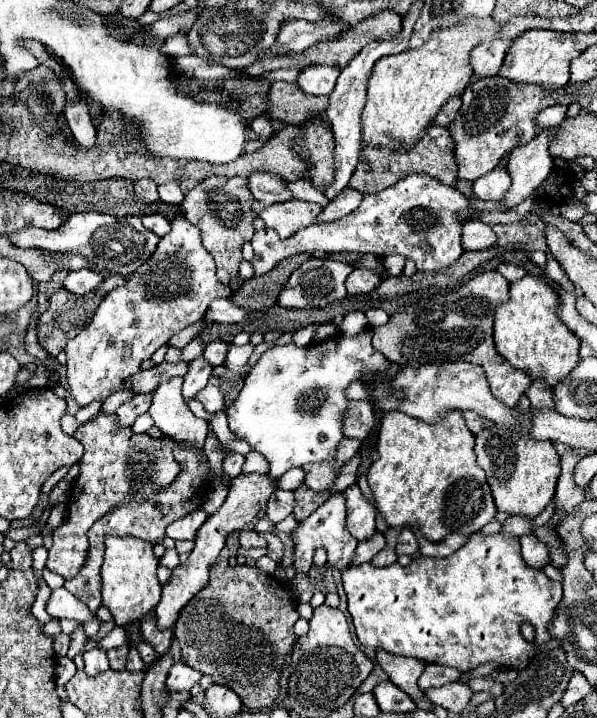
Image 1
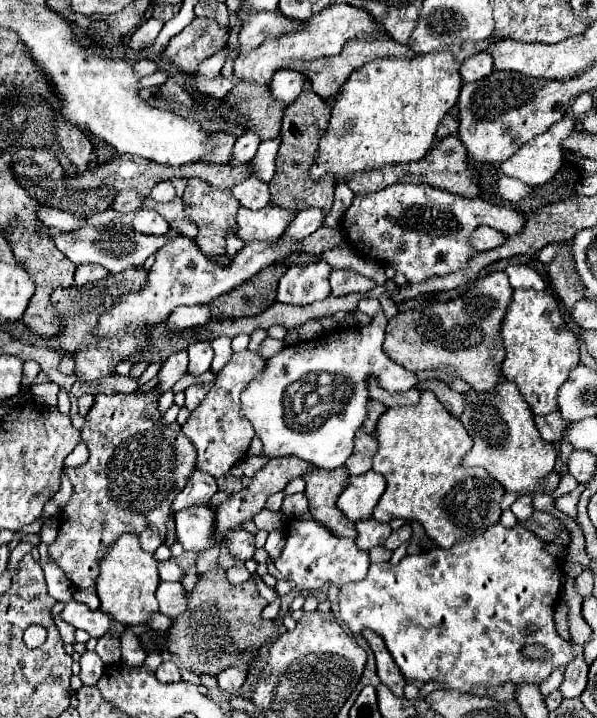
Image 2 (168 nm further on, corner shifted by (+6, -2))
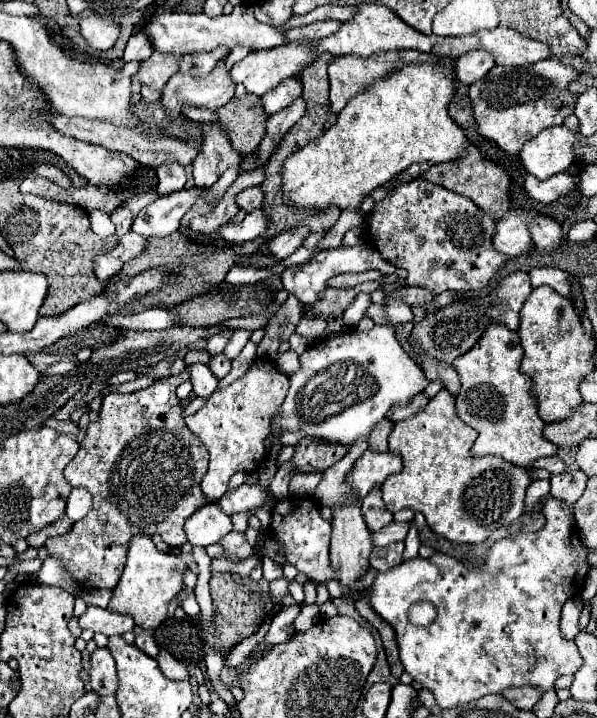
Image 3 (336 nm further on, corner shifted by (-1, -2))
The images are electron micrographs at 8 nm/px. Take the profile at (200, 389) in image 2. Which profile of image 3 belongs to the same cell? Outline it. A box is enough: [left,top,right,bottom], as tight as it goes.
[190,364,218,398]

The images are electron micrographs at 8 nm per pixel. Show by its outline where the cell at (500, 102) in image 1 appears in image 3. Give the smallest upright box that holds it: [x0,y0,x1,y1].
[468,58,580,154]

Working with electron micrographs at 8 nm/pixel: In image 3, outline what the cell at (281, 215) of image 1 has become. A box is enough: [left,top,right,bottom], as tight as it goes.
[222,210,268,244]

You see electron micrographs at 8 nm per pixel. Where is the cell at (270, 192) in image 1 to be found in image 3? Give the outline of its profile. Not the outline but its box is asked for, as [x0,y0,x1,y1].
[236,186,264,212]

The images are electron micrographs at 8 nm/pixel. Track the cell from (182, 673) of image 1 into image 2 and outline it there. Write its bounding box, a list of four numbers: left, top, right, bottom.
[155,660,181,682]

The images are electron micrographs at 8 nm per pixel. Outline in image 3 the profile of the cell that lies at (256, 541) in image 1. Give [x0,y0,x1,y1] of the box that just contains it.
[220,530,254,558]

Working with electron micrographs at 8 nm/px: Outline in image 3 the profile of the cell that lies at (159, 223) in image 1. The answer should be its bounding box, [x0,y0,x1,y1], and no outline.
[132,188,200,238]

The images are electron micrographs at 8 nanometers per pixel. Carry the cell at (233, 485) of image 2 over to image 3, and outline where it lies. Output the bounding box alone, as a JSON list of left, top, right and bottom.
[218,484,268,516]

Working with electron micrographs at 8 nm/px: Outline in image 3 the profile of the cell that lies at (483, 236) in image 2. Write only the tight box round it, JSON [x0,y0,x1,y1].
[492,210,532,258]

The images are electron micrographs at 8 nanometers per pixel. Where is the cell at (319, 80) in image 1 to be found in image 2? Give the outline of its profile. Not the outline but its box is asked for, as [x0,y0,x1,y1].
[269,70,303,104]

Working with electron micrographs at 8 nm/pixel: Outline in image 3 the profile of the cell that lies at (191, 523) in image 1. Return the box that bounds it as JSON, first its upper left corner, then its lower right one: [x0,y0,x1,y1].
[184,504,232,548]

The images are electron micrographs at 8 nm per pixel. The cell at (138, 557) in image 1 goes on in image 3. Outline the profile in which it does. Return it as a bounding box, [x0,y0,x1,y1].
[108,536,186,630]

